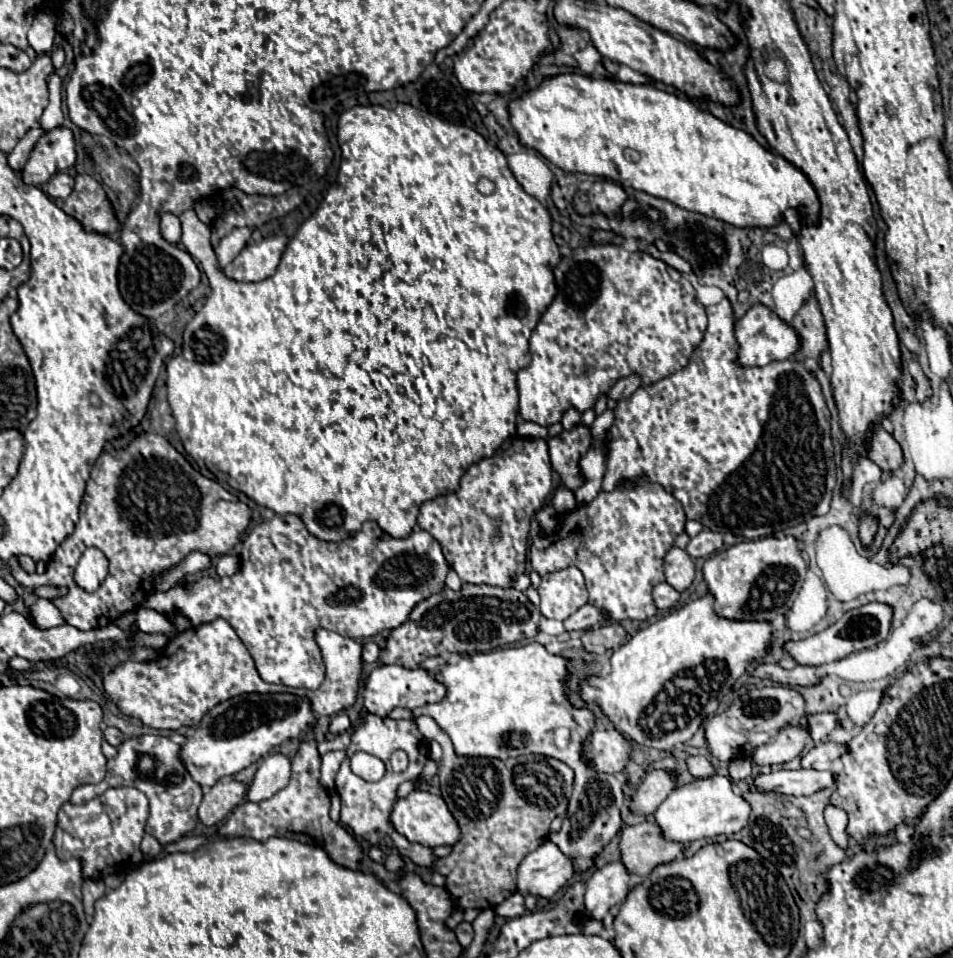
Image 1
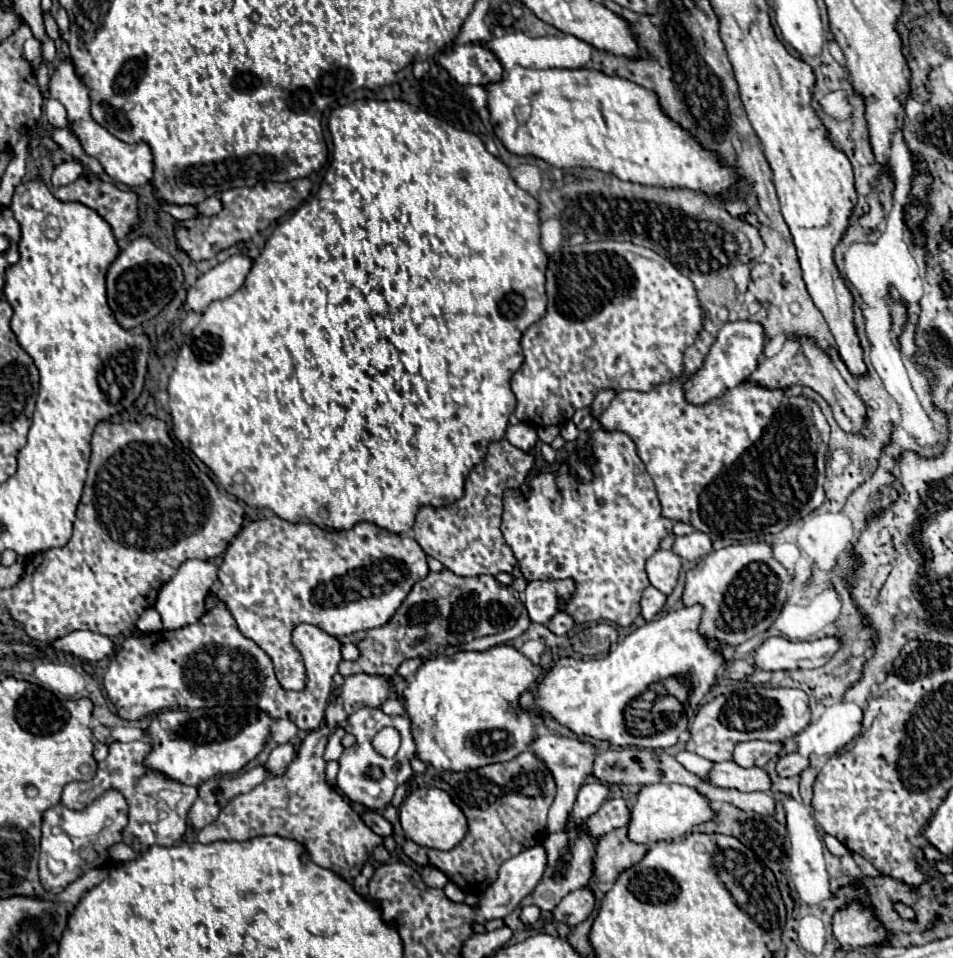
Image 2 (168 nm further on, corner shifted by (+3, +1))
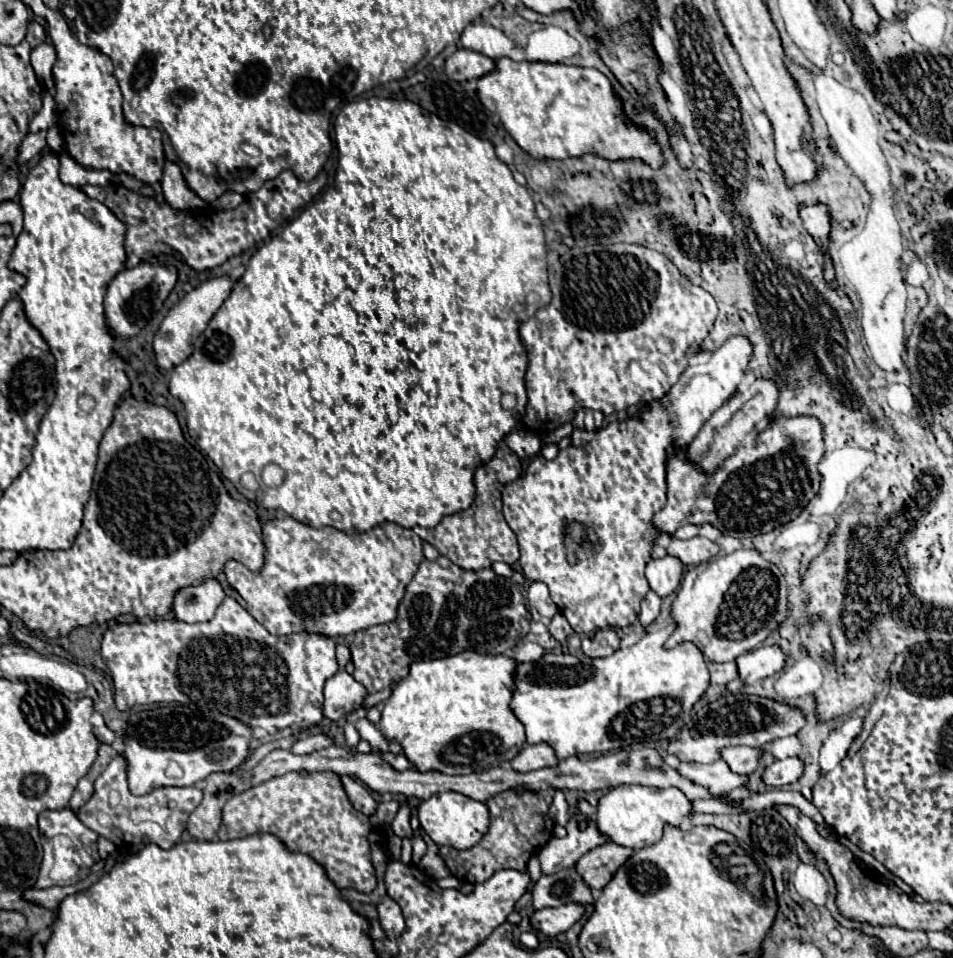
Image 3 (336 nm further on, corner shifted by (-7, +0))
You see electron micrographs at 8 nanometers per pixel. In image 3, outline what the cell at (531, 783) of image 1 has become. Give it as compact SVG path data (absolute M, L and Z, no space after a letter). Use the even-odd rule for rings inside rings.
M553 788L539 794L525 792L525 790L507 790L491 798L487 802L491 812L491 830L477 846L473 846L471 850L455 850L447 846L439 848L439 854L447 864L447 868L451 870L451 874L461 882L479 884L489 880L497 870L503 868L525 870L527 860L539 850L539 846L543 848L553 836L553 822L547 816L553 794L555 794Z

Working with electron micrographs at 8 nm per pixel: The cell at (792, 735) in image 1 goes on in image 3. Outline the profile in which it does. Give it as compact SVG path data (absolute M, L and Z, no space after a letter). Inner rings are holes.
M729 746L721 750L721 758L729 764L729 768L735 774L741 774L741 776L755 772L759 754L761 752L757 748L749 748L749 746Z

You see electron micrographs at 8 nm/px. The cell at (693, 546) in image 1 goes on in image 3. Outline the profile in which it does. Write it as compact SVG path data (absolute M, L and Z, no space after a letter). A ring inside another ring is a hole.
M695 536L691 540L671 540L667 542L667 554L681 560L685 566L697 566L719 554L719 546L707 538Z

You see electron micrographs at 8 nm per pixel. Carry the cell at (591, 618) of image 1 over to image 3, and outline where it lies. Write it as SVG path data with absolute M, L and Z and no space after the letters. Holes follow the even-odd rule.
M555 614L553 620L551 620L551 624L549 624L547 628L549 628L551 636L553 636L555 640L559 640L559 642L563 642L563 640L571 634L571 626L569 626L569 622L565 620L563 614Z

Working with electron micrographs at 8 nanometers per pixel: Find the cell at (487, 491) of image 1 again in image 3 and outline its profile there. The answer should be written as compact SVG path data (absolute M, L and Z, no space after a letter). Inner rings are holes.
M501 442L493 458L477 466L473 474L475 500L467 510L445 516L435 528L427 530L427 542L431 542L439 554L447 556L453 564L465 570L489 568L491 562L505 562L513 566L519 560L519 546L513 530L507 526L501 512L501 490L521 474L519 458Z

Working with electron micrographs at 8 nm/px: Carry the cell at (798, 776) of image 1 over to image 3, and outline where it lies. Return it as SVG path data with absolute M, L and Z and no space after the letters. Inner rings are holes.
M717 760L713 764L681 762L677 772L681 772L681 776L685 776L687 780L693 780L693 784L701 784L703 788L709 788L709 792L713 792L715 796L735 790L747 782L747 776L739 776L731 772L723 760Z

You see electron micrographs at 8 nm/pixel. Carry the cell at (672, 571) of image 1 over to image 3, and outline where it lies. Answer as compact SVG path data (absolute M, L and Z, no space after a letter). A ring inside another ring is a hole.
M673 556L651 560L645 568L645 578L649 580L651 590L661 598L673 594L679 588L681 574L683 574L683 566Z

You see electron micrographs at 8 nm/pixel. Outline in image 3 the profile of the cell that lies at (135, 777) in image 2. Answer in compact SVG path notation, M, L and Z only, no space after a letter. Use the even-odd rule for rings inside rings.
M117 756L95 780L95 792L91 800L79 808L79 820L99 836L111 840L123 856L133 856L147 844L171 848L185 832L189 814L201 802L201 790L197 786L187 788L157 788L145 796L131 796L125 776L125 758ZM117 794L117 796L113 796Z

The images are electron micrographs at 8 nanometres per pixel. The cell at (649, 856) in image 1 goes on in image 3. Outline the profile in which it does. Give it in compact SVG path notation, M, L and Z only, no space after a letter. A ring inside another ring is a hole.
M605 842L589 850L581 860L577 860L577 874L589 884L593 892L599 892L617 872L617 868L633 854L631 848L623 848L613 842Z

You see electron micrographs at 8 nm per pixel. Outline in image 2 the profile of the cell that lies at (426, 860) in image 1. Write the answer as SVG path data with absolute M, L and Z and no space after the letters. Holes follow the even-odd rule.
M367 811L365 815L363 815L363 821L365 821L365 825L371 829L371 831L375 831L379 837L389 837L389 835L393 835L393 825L381 815L381 813L373 813L373 811Z

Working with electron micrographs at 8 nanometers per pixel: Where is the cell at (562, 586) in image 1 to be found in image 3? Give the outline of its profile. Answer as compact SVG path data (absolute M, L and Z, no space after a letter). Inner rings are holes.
M533 582L529 586L527 600L529 600L529 612L535 622L543 622L547 626L551 618L557 614L557 606L553 604L549 596L549 588L543 582Z

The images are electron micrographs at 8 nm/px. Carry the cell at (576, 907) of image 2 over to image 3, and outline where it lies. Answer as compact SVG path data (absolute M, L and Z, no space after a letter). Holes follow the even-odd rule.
M563 904L559 908L543 908L535 910L529 918L529 926L533 930L543 932L545 936L557 936L565 930L569 930L585 912L585 906L581 904Z

